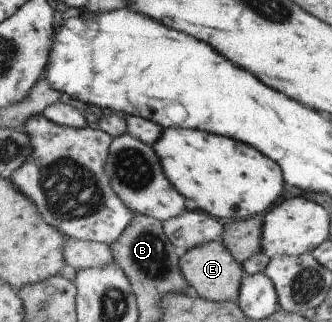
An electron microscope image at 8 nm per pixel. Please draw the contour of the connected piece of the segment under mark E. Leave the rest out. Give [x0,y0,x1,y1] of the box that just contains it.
[180,240,245,301]

